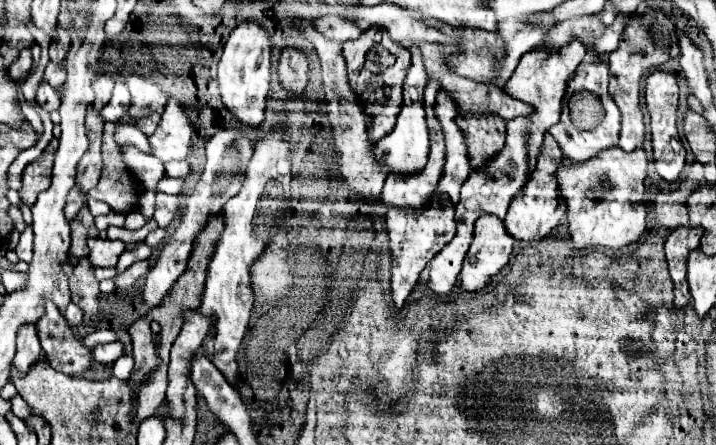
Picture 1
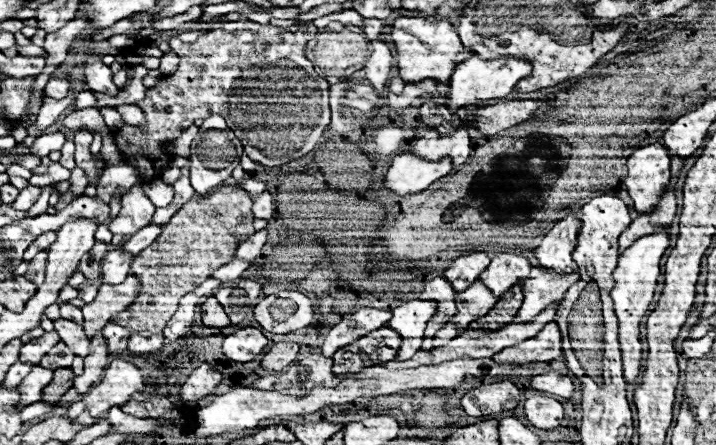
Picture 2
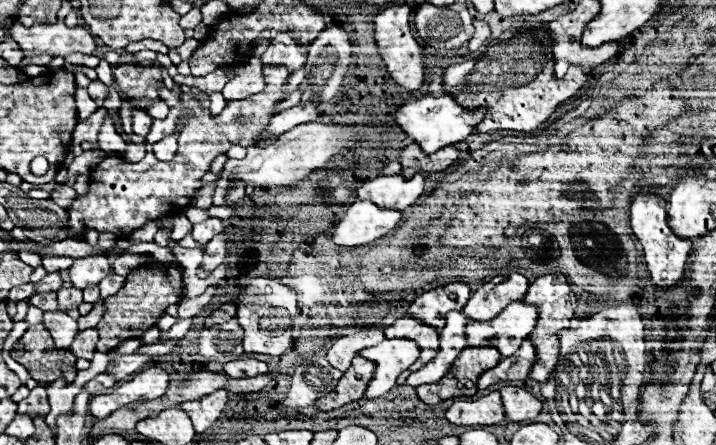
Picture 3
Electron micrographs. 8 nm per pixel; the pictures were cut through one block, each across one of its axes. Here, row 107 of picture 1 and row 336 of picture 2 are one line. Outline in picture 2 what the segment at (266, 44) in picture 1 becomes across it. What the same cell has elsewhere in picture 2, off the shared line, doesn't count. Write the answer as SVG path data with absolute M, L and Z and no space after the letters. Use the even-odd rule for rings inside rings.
M238 328L234 334L224 336L222 352L234 362L250 362L264 350L266 344L268 338L258 328Z

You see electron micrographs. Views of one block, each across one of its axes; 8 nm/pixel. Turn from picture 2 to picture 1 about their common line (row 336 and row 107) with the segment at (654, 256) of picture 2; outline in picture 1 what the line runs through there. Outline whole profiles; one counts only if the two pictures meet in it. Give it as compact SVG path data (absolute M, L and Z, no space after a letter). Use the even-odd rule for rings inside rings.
M644 8L640 16L630 18L626 24L620 46L616 52L610 54L610 96L614 98L616 106L622 112L622 132L620 132L620 148L622 150L634 150L644 142L644 122L642 122L642 110L640 110L640 78L642 74L654 66L664 64L668 58L676 58L680 54L678 36L676 36L676 24L674 20L654 8Z

